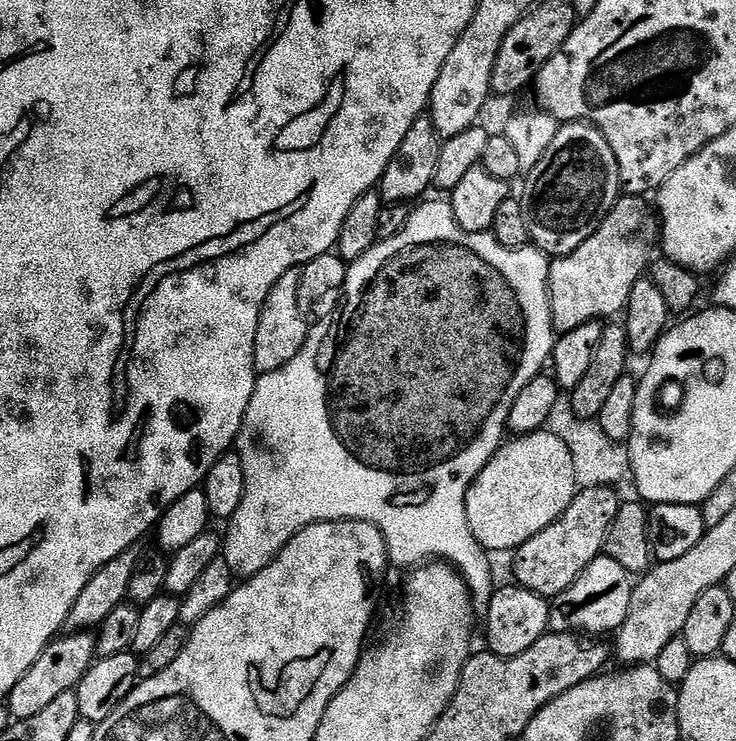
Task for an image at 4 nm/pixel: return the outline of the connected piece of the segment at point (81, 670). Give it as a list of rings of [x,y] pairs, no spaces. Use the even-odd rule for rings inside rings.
[[[91,631],[74,632],[61,635],[49,644],[47,650],[22,674],[18,686],[10,690],[6,707],[13,721],[34,718],[34,714],[42,714],[50,702],[55,702],[61,694],[75,690],[82,678],[97,659],[96,638]]]

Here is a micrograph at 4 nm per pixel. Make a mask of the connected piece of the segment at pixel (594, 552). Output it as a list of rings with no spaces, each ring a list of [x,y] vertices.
[[[612,488],[579,489],[576,497],[570,502],[570,506],[566,506],[566,510],[553,524],[546,526],[546,530],[534,534],[530,542],[515,549],[516,561],[512,564],[512,572],[516,575],[513,576],[515,583],[545,598],[562,594],[562,590],[571,586],[578,578],[578,574],[582,574],[582,570],[586,570],[586,566],[590,566],[590,562],[594,562],[594,558],[598,558],[604,552],[604,540],[607,538],[611,523],[619,512],[621,503],[620,497]]]

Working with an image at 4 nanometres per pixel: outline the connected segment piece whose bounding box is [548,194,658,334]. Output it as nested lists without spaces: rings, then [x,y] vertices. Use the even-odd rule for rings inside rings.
[[[621,195],[598,230],[578,250],[551,261],[548,295],[552,297],[552,327],[557,333],[578,330],[591,320],[604,322],[623,313],[634,282],[649,271],[652,247],[658,244],[658,216],[646,201],[644,196]]]

